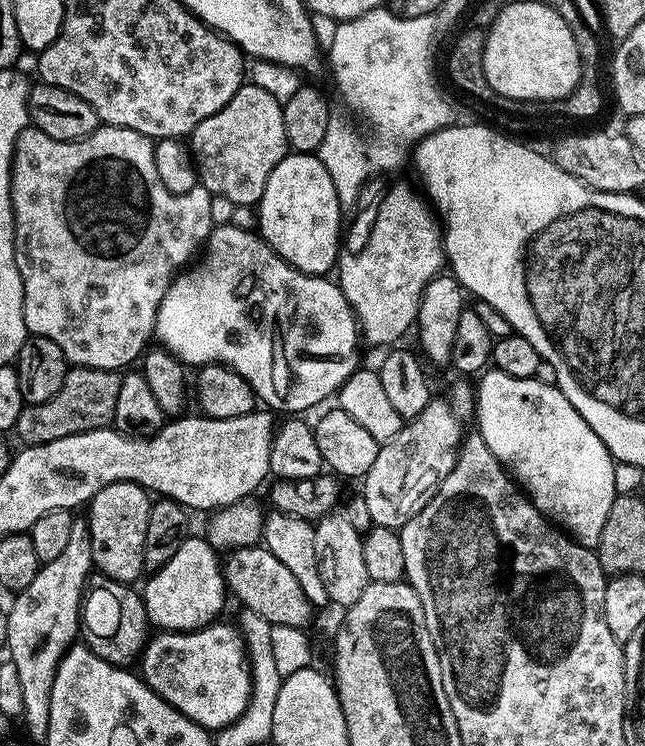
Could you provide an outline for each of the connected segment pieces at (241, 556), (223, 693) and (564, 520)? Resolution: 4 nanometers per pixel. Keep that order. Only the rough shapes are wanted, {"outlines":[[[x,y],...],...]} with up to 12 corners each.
{"outlines":[[[263,546],[223,561],[224,583],[266,622],[307,629],[314,605]],[[232,623],[157,631],[139,675],[219,730],[252,693]],[[485,371],[475,427],[595,550],[616,464],[555,384]]]}

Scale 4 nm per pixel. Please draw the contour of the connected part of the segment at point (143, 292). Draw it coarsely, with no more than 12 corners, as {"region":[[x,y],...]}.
{"region":[[33,126],[12,155],[29,333],[115,372],[208,243],[155,143]]}

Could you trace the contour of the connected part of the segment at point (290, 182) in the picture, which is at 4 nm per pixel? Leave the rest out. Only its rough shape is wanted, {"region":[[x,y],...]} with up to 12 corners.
{"region":[[319,155],[270,174],[259,235],[307,276],[337,267],[342,209]]}

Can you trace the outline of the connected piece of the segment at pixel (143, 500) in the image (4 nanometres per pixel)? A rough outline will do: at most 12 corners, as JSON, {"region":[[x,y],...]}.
{"region":[[114,482],[86,508],[92,562],[129,586],[145,571],[148,489]]}

